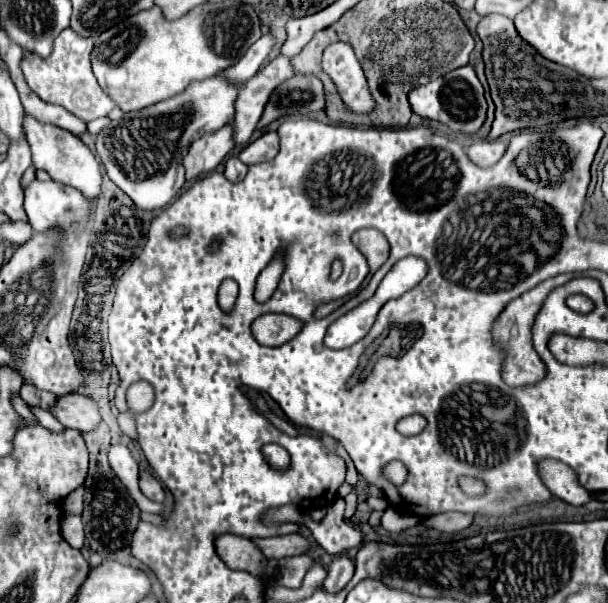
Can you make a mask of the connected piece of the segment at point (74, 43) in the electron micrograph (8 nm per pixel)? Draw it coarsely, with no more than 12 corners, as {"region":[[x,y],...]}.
{"region":[[64,30],[24,54],[28,86],[84,122],[116,104],[90,68],[92,38]]}

